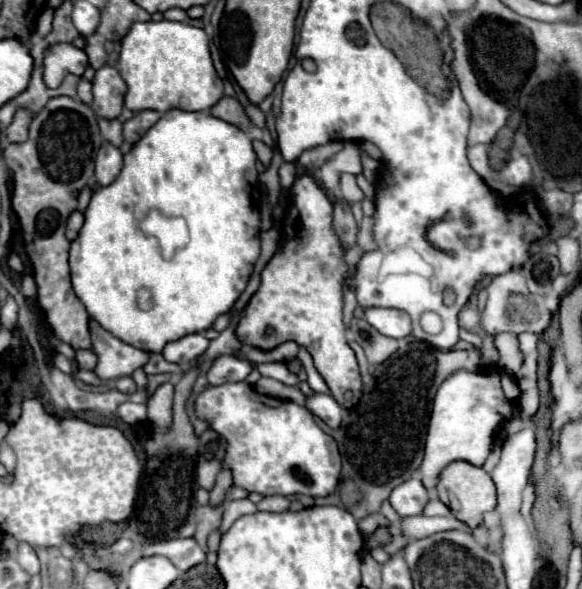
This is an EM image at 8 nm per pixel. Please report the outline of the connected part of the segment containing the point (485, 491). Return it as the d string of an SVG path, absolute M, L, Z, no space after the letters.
M453 461L451 465L447 465L447 469L443 469L437 481L437 493L439 493L439 499L451 509L451 513L463 523L467 523L469 527L481 525L483 513L493 511L497 505L495 483L489 477L489 473L483 471L483 467L471 465L467 461Z

